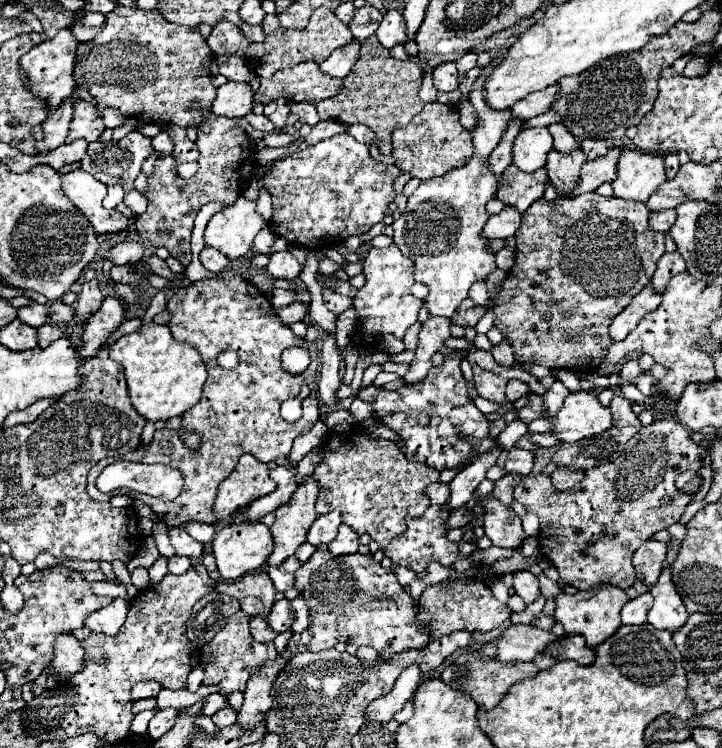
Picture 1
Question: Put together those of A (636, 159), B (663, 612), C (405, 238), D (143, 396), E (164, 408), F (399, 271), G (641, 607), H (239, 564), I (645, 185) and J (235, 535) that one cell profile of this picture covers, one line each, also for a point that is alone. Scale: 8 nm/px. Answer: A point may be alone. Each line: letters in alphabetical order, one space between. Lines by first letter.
A I
B
C
D E
F
G
H J

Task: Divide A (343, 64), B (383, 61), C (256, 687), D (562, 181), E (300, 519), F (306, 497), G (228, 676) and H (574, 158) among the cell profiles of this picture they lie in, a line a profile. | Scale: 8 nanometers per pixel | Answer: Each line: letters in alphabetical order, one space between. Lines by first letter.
A
B
C
D H
E F
G

